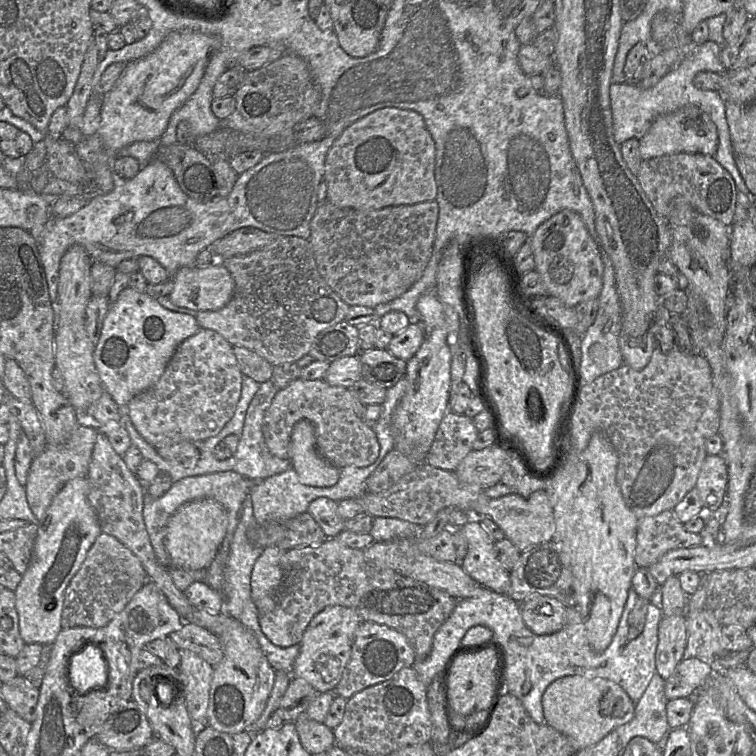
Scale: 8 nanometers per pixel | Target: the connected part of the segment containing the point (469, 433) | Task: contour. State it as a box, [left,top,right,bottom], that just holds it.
[426,410,478,471]

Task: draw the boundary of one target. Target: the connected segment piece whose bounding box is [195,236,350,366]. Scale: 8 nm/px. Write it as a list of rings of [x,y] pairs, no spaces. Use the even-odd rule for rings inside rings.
[[[279,236],[264,247],[243,256],[218,257],[231,274],[234,293],[230,301],[218,311],[198,311],[195,316],[203,329],[214,330],[232,346],[247,348],[273,366],[295,363],[307,355],[313,341],[323,330],[345,321],[349,305],[325,282],[318,272],[313,248],[308,239],[298,236]]]

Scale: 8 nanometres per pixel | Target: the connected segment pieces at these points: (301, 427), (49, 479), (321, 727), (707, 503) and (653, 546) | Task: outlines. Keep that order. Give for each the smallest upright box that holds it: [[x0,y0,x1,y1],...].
[[289,419,340,487],[24,425,98,520],[293,711,336,755],[696,454,728,512],[635,510,703,568]]

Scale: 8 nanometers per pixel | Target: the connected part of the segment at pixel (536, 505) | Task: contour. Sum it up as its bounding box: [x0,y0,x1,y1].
[471,490,555,552]

